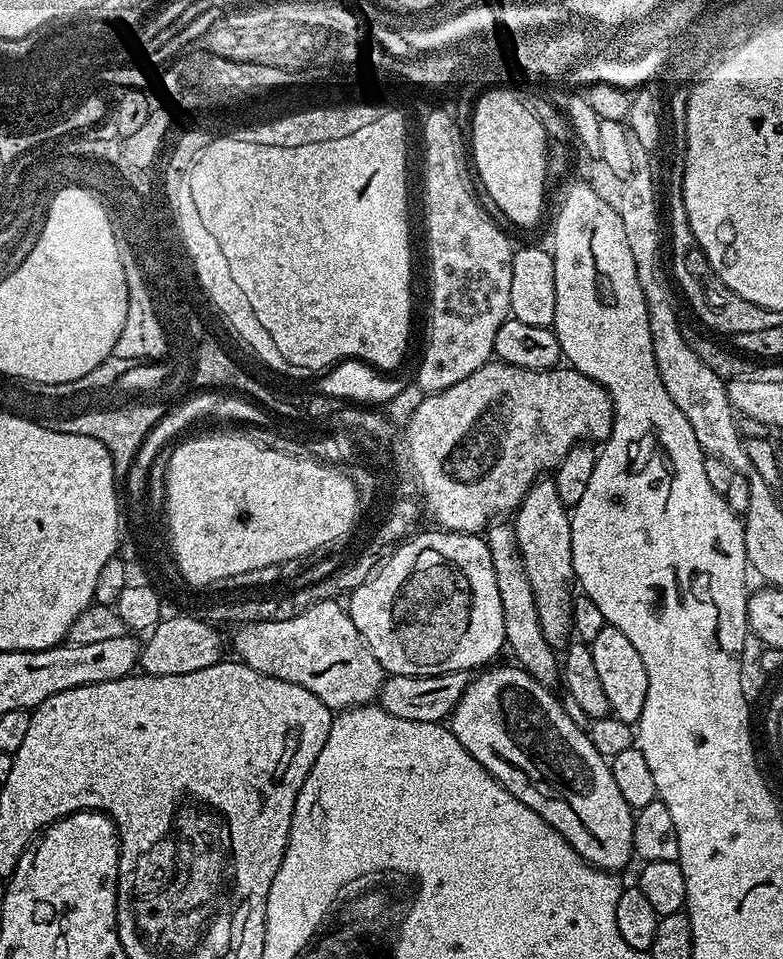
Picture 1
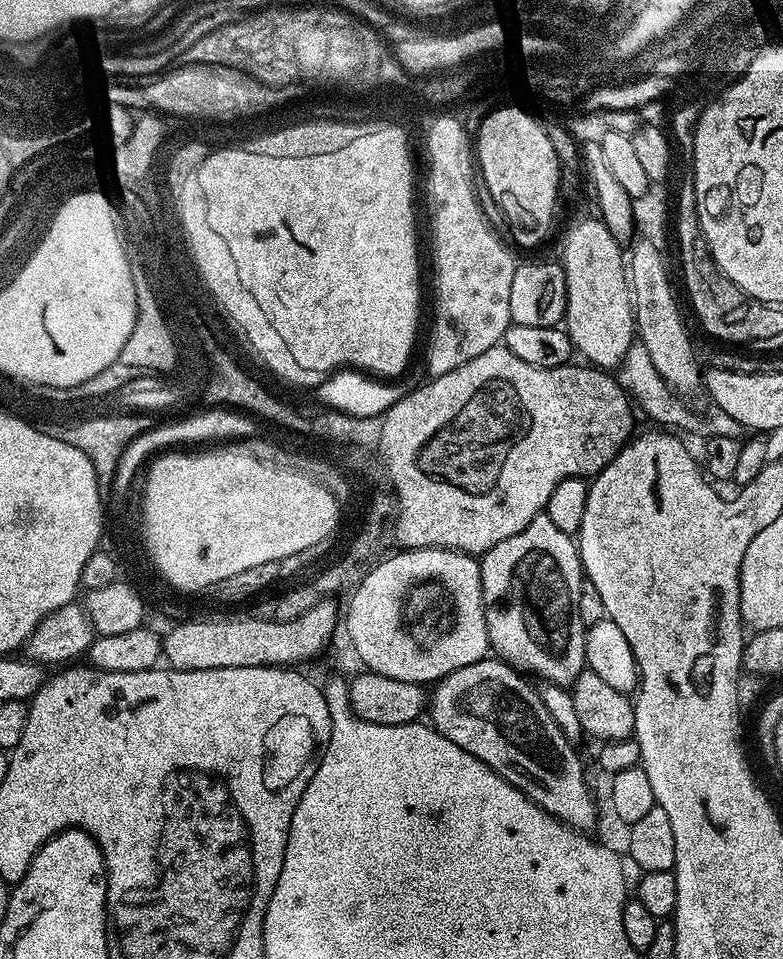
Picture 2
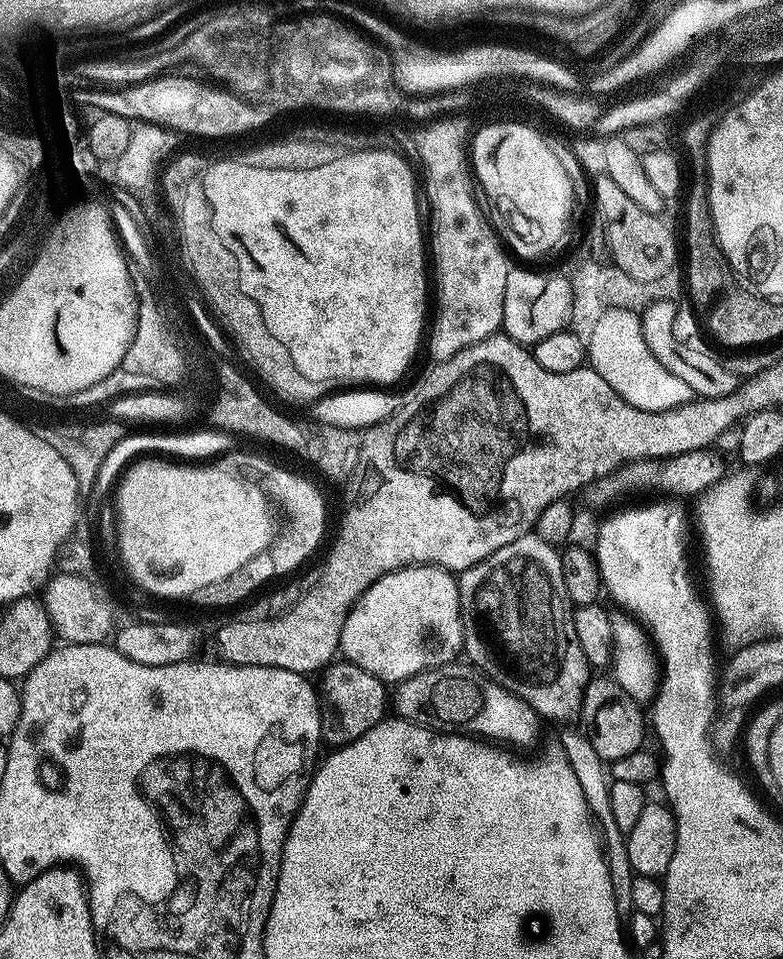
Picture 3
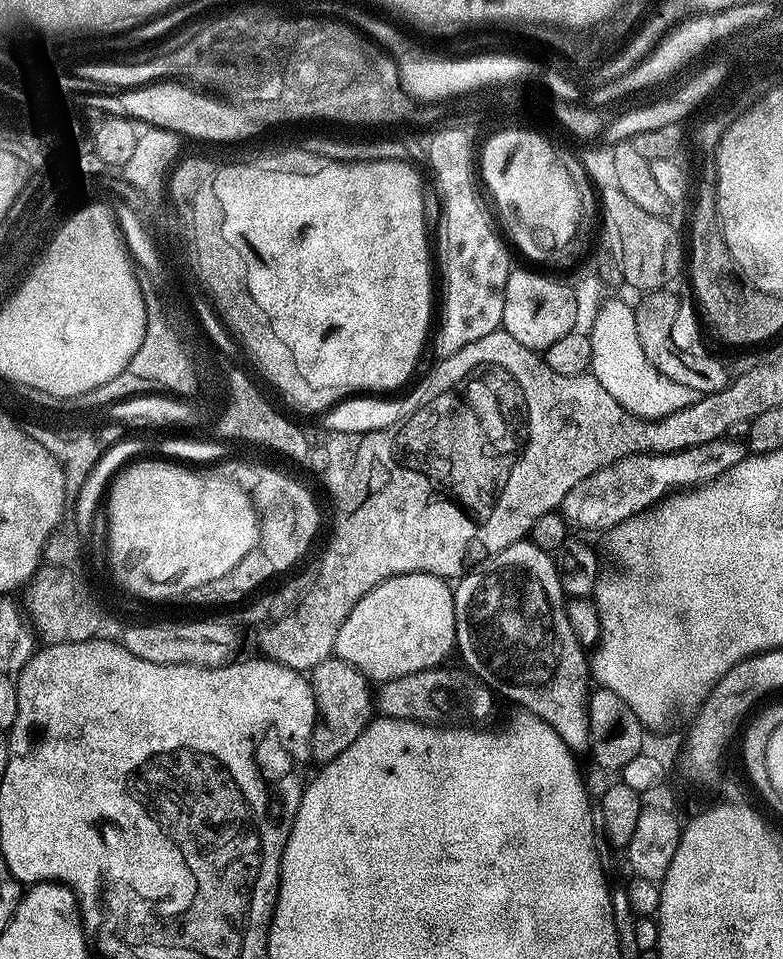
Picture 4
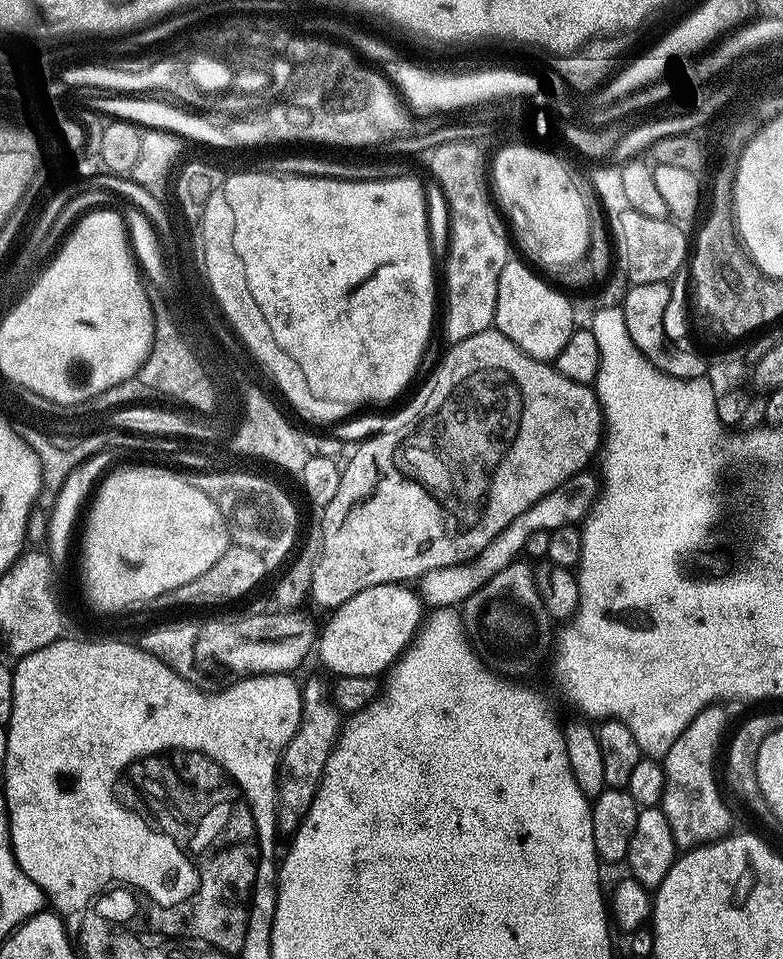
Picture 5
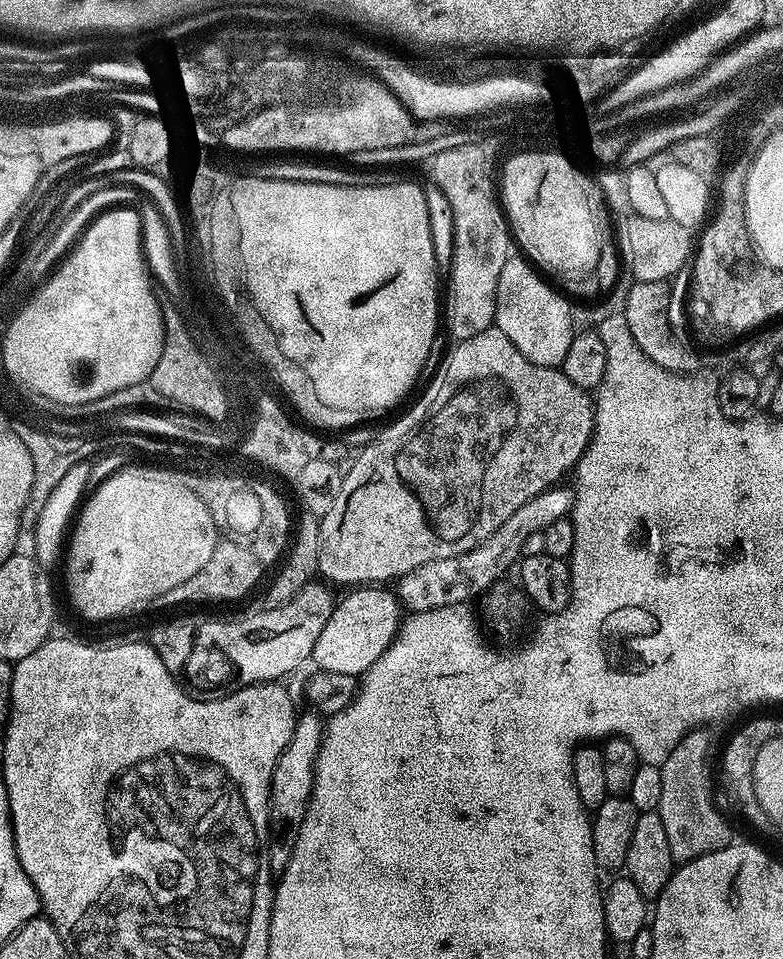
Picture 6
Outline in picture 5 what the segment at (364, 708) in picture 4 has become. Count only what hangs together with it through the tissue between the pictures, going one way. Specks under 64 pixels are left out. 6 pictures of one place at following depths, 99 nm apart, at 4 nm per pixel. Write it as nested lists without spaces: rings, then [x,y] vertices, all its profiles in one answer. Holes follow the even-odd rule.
[[[316,676],[310,677],[308,681],[303,681],[300,697],[300,725],[292,741],[284,748],[282,771],[278,776],[278,828],[281,833],[291,833],[314,802],[320,779],[324,777],[326,762],[336,748],[342,731],[342,713],[327,683],[324,685]]]

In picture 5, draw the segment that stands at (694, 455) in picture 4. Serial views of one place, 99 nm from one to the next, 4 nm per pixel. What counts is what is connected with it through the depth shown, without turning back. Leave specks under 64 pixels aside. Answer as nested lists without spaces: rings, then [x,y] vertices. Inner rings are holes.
[[[582,480],[573,481],[571,488],[572,492],[557,490],[543,496],[530,510],[526,510],[526,514],[520,514],[494,542],[490,542],[490,546],[486,546],[486,550],[482,550],[482,554],[476,559],[468,560],[465,564],[455,564],[452,567],[430,570],[425,576],[420,577],[418,590],[423,599],[425,601],[430,600],[435,609],[463,605],[467,596],[524,552],[530,534],[535,532],[551,533],[556,528],[571,528],[587,520],[598,503],[597,489],[595,492],[592,488],[586,488]]]

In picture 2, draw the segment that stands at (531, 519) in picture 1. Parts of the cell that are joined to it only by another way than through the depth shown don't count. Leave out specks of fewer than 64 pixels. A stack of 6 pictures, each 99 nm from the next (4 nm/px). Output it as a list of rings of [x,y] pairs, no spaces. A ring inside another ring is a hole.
[[[541,514],[534,518],[534,522],[530,522],[530,526],[526,526],[526,530],[514,534],[514,538],[506,538],[506,542],[498,542],[498,546],[494,546],[488,552],[483,553],[479,557],[479,561],[482,602],[484,603],[484,621],[486,622],[491,651],[499,659],[503,660],[505,664],[509,664],[509,666],[517,670],[523,670],[525,673],[533,672],[534,675],[540,676],[539,679],[541,681],[548,681],[563,686],[572,685],[578,678],[578,674],[585,671],[586,668],[584,663],[584,634],[586,626],[578,614],[578,594],[580,593],[582,569],[580,566],[580,549],[577,541],[571,536],[562,534],[562,530],[558,530],[558,526],[554,526],[554,522],[550,522],[547,514]]]

